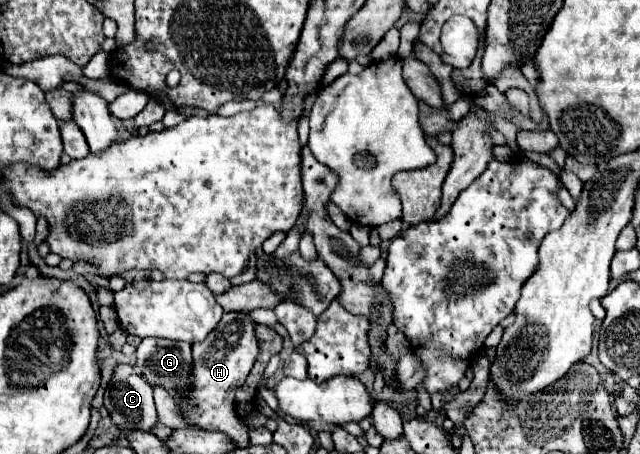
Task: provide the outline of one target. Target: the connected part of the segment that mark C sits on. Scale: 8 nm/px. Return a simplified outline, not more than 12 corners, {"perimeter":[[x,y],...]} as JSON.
{"perimeter":[[119,365],[105,391],[117,427],[151,431],[153,387]]}

